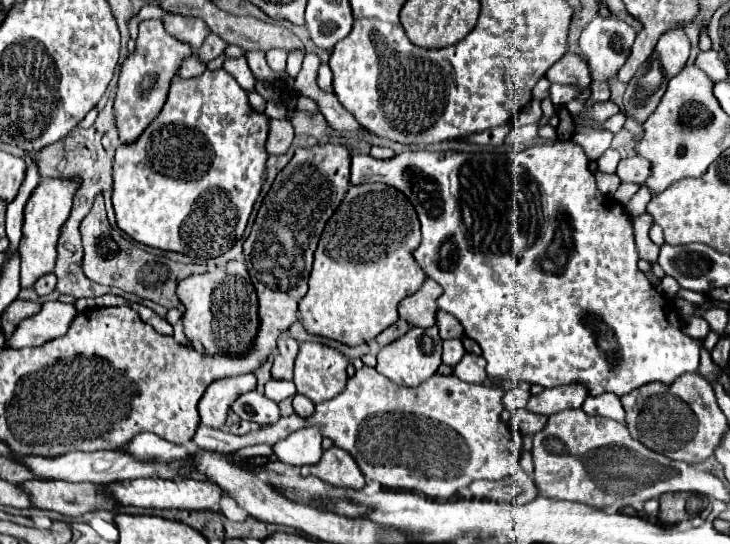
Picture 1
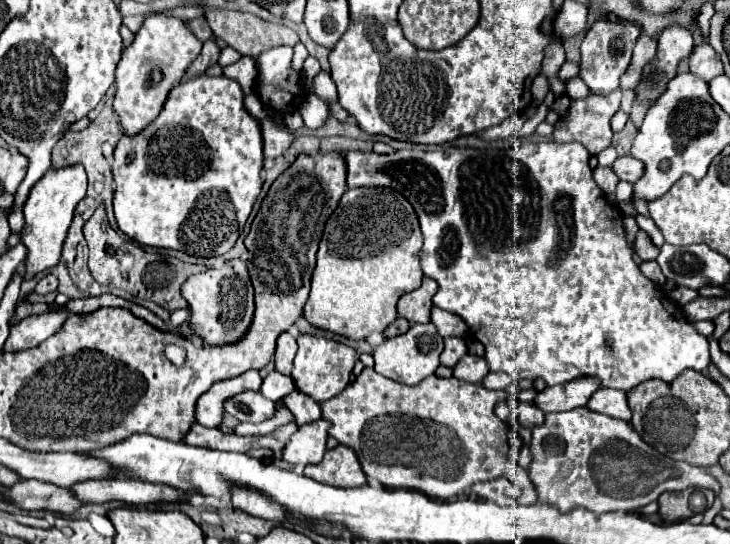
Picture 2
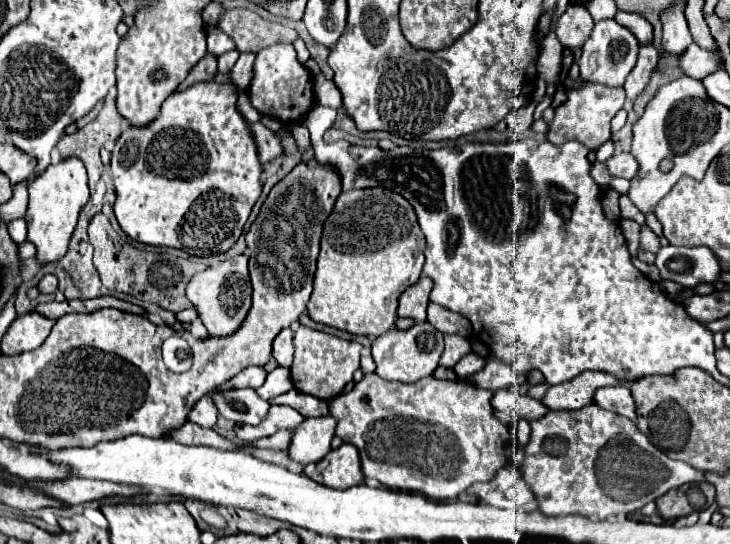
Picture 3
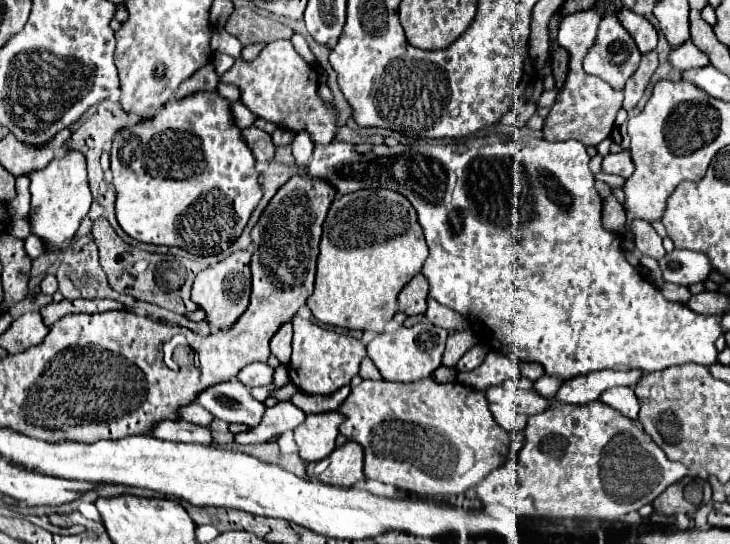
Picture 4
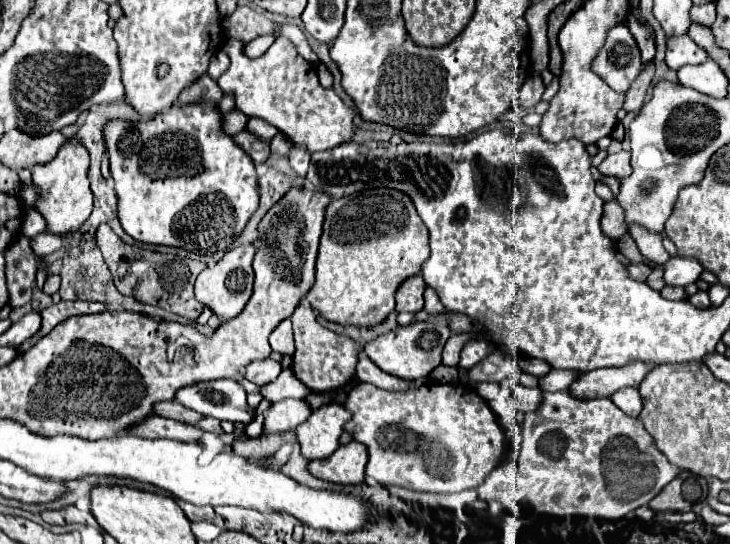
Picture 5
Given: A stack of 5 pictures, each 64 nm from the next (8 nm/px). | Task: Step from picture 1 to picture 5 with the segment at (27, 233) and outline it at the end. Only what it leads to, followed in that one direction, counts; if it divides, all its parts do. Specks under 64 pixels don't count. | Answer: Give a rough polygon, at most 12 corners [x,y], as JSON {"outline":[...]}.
{"outline":[[66,140],[32,166],[48,232],[72,234],[92,212],[88,150]]}

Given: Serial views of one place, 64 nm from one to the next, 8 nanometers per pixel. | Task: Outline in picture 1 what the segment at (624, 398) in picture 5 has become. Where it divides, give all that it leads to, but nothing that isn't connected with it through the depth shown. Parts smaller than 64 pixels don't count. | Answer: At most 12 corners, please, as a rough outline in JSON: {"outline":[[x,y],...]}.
{"outline":[[616,394],[586,398],[586,414],[606,416],[624,422],[626,410]]}

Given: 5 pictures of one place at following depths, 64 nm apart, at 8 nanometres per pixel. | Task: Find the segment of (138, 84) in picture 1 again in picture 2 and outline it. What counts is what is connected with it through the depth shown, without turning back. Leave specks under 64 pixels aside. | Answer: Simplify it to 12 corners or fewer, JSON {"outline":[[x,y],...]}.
{"outline":[[150,14],[116,68],[114,112],[144,130],[202,52],[186,18]]}

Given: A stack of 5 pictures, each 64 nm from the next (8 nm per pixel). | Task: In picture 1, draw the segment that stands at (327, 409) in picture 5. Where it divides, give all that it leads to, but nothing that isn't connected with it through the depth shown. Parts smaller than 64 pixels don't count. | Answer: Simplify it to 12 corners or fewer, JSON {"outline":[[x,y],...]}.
{"outline":[[318,426],[302,428],[274,444],[274,454],[292,466],[322,458]]}

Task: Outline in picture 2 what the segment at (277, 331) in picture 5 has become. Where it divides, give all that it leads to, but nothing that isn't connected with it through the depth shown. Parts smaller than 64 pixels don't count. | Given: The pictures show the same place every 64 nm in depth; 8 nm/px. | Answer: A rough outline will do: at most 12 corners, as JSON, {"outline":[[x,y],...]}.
{"outline":[[282,332],[276,342],[276,370],[292,372],[296,340]]}

